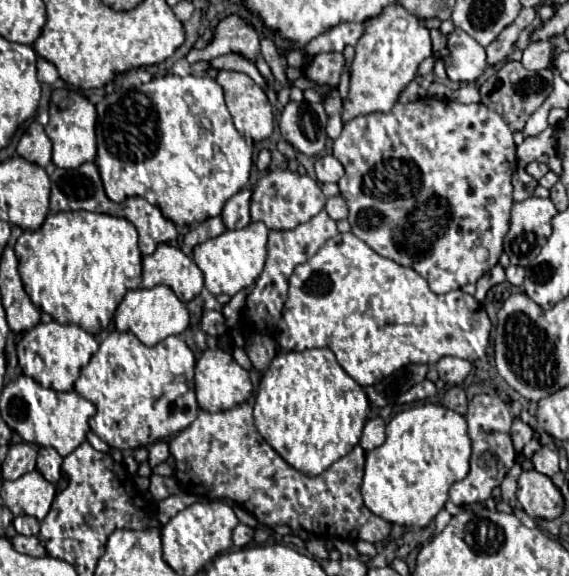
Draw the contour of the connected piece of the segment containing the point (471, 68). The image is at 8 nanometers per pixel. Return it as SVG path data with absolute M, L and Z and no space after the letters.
M455 29L447 37L447 49L449 57L445 61L447 77L451 81L475 81L479 75L483 75L487 63L485 63L485 49L463 29Z

